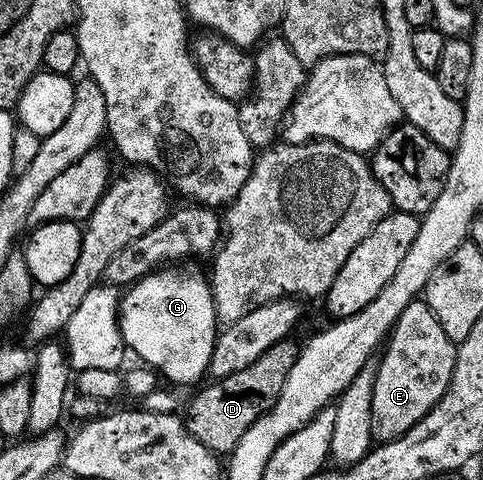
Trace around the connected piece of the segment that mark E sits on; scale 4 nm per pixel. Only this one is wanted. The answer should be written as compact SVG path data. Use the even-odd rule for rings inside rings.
M413 300L401 311L386 338L383 357L378 358L379 370L373 385L371 432L380 442L392 441L409 431L445 395L453 375L456 348L456 342L445 335L426 300Z

